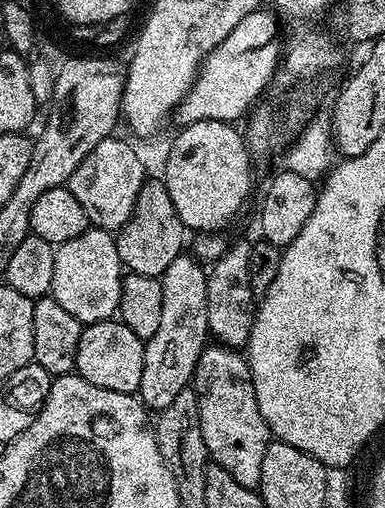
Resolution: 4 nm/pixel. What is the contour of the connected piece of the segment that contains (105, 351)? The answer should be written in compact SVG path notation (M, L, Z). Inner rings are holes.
M112 317L101 321L100 323L86 324L81 333L81 341L77 343L77 361L75 362L75 371L89 385L101 385L101 389L113 389L113 393L125 393L126 395L135 395L141 385L141 367L145 365L145 353L143 352L144 340L129 329L118 318Z

